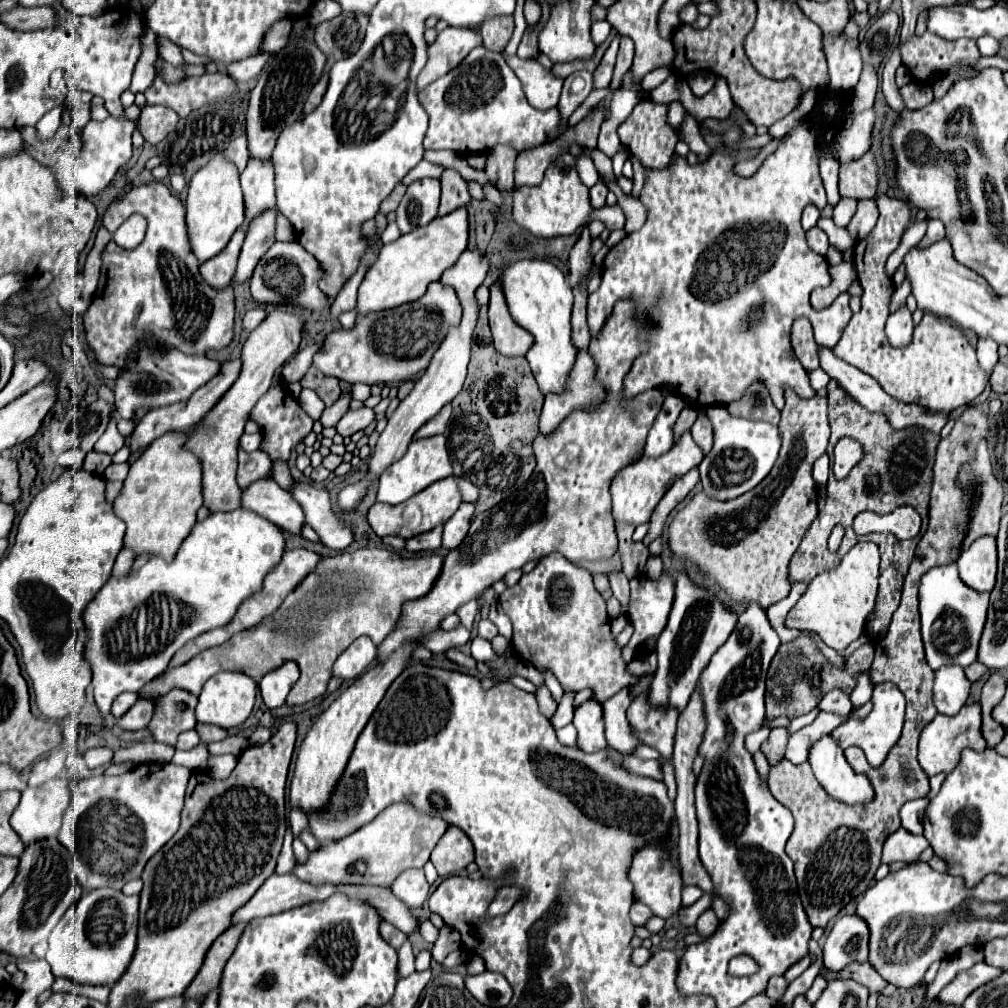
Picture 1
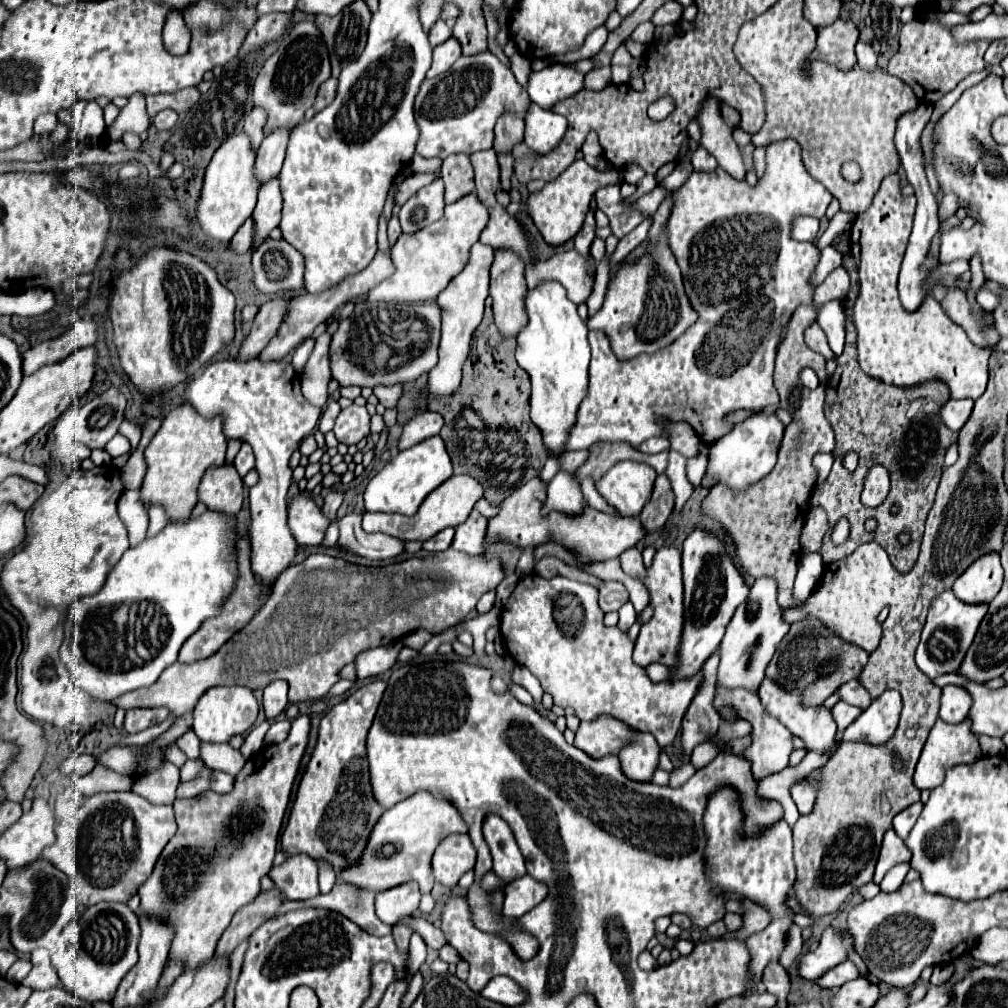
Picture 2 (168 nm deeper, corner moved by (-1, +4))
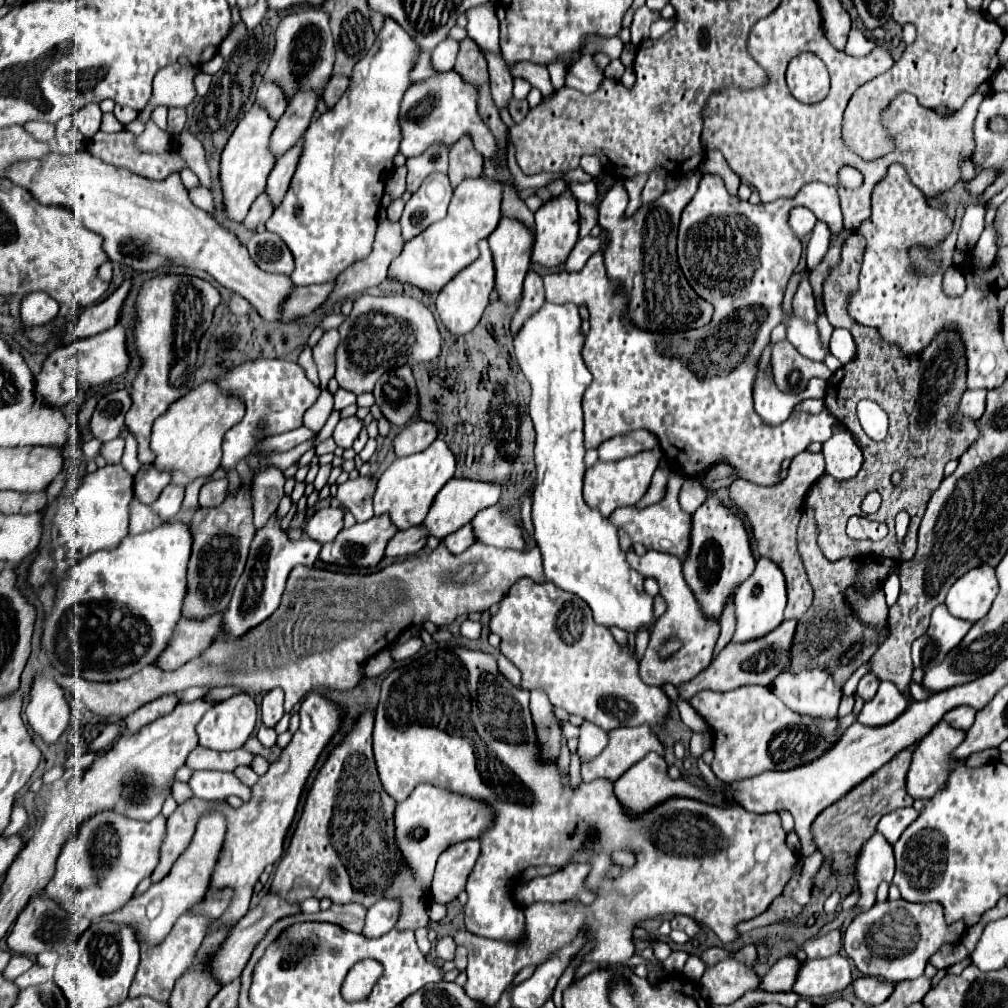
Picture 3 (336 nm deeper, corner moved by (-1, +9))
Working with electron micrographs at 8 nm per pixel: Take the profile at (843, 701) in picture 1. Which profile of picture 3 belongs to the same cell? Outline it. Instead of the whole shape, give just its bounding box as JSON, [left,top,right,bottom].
[857,672,879,700]

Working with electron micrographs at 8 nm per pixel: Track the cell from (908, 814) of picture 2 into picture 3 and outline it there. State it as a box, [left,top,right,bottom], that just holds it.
[877,806,919,844]

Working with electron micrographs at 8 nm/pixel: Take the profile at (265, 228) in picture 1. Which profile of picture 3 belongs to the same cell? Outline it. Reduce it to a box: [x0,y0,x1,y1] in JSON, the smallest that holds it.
[267,140,301,204]

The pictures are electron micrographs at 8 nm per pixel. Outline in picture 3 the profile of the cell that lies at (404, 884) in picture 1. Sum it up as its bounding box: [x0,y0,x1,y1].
[361,898,399,938]

